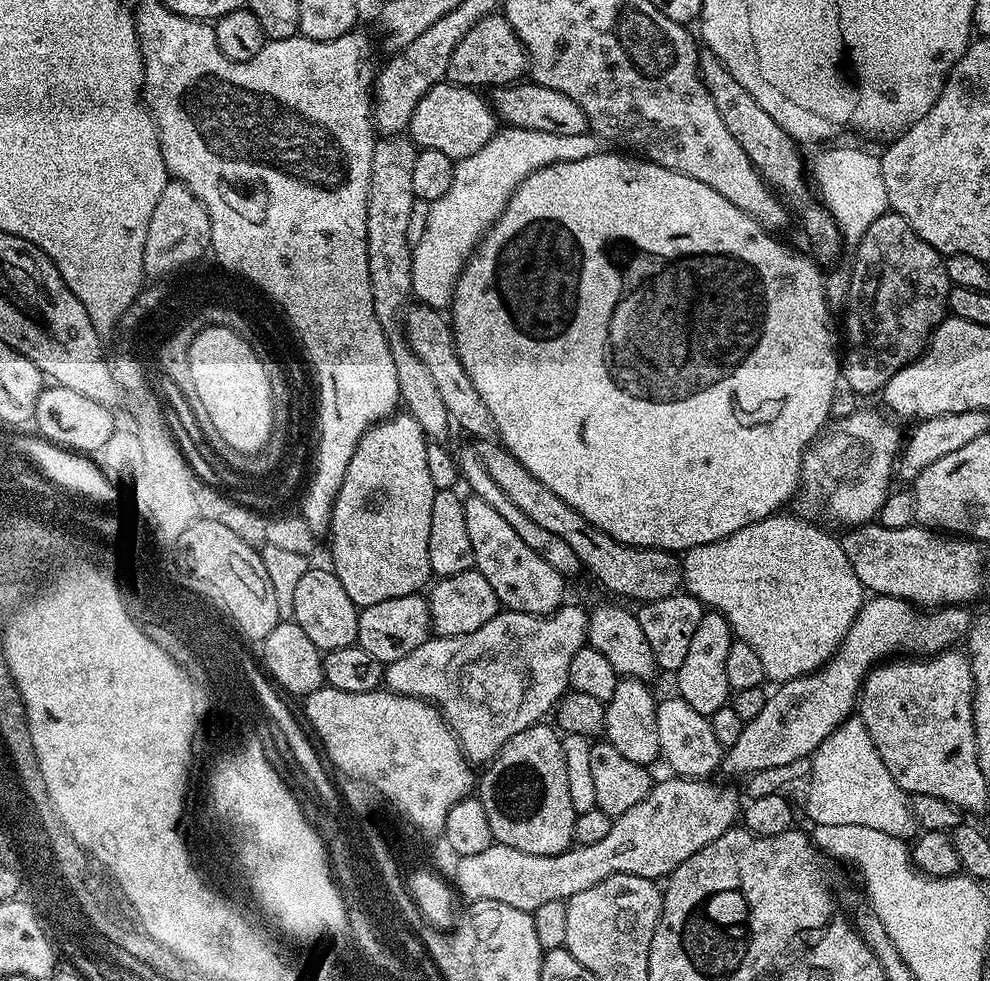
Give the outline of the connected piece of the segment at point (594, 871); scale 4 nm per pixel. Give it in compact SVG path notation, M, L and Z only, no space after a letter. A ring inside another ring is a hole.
M671 778L653 783L650 794L638 802L638 806L630 806L626 814L615 817L606 838L593 844L573 846L561 856L544 854L522 854L522 850L514 850L514 846L492 843L486 850L478 854L461 856L456 864L456 882L454 888L468 902L489 900L490 902L506 902L506 906L518 906L518 910L535 912L545 902L563 900L567 902L574 894L582 894L582 890L590 890L590 886L598 886L606 878L614 874L634 874L638 878L659 881L671 876L674 869L682 866L686 858L698 854L702 846L710 846L714 838L722 838L737 823L742 812L742 799L732 788L719 788L708 778Z

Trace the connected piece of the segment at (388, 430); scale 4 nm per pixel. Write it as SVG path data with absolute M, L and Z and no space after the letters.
M393 414L368 429L354 450L354 458L350 458L350 466L346 466L346 478L342 478L342 486L332 507L330 568L335 572L338 582L342 582L342 590L350 594L357 609L374 606L374 602L386 602L386 598L417 595L421 591L420 587L433 579L428 547L430 510L434 507L438 484L432 479L427 442L424 428L414 417Z

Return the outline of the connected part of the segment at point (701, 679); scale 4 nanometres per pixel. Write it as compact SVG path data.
M705 611L702 622L698 622L698 630L690 641L690 650L682 666L674 674L679 699L685 700L698 714L711 717L719 708L725 707L730 700L730 689L726 678L726 657L734 639L734 633L728 620L721 612Z

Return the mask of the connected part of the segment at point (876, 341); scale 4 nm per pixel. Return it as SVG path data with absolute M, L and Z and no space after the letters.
M887 210L880 217L875 218L874 222L870 224L870 228L862 234L854 249L856 249L856 261L850 264L849 294L842 309L842 316L844 316L842 380L850 390L856 392L857 397L864 398L864 396L870 395L871 392L876 392L876 394L883 393L886 382L890 382L890 378L894 378L894 374L898 374L898 370L902 370L910 362L917 360L924 352L928 346L928 341L932 338L932 332L946 319L950 285L948 283L948 275L946 274L946 266L944 265L945 257L938 250L934 250L934 246L930 246L930 242L918 238L918 234L912 229L910 222L906 222L906 218L902 218L897 212Z

